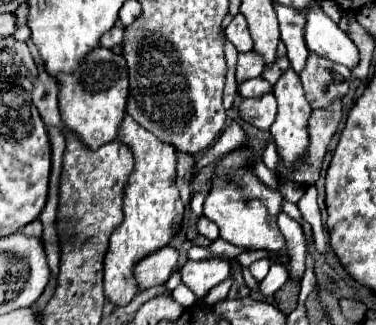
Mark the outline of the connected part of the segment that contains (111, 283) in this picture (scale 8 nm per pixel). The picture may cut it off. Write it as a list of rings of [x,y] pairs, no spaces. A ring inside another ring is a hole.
[[[132,116],[120,124],[118,138],[132,148],[136,166],[124,194],[124,222],[110,238],[110,248],[104,260],[104,294],[116,306],[128,306],[138,294],[134,268],[146,256],[170,246],[184,222],[184,204],[176,188],[176,156],[174,146],[160,142],[152,132],[144,130]]]

